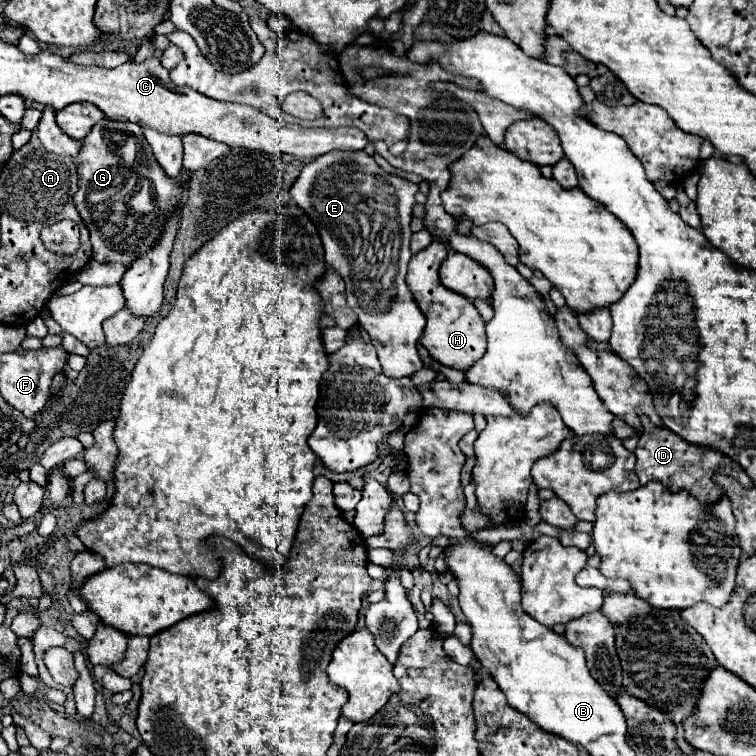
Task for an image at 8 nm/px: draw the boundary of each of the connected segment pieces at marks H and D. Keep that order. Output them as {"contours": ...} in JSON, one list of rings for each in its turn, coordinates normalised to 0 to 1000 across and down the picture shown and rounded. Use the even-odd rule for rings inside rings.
{"contours":[[[[574,317],[566,328],[561,328],[545,339],[537,373],[548,389],[550,402],[556,405],[558,415],[566,423],[558,450],[556,450],[558,458],[571,468],[571,474],[577,479],[582,479],[587,484],[598,484],[603,489],[616,489],[630,476],[635,476],[643,466],[643,437],[640,437],[643,429],[635,421],[624,397],[614,394],[611,389],[598,389],[598,384],[593,384],[582,373],[579,354],[582,354],[585,344],[590,341],[590,336],[593,336],[593,328],[585,320]]],[[[881,563],[865,566],[865,571],[860,574],[852,571],[847,577],[847,585],[839,601],[841,601],[841,627],[849,643],[857,640],[860,635],[873,635],[884,648],[894,651],[905,646],[931,667],[944,667],[955,656],[955,646],[942,635],[944,624],[955,624],[955,627],[963,627],[979,635],[984,646],[995,643],[995,635],[989,632],[984,619],[968,611],[968,606],[963,606],[960,601],[952,601],[950,595],[934,593],[934,590],[915,590],[905,585],[905,579],[899,579],[897,574],[889,574],[889,569],[884,569]]]]}

